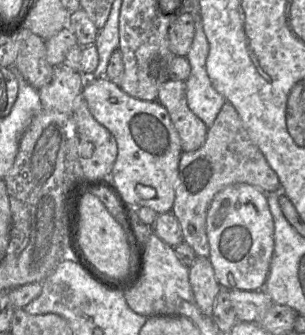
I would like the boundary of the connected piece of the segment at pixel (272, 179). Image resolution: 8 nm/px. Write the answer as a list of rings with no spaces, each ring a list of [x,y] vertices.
[[[226,101],[208,128],[204,144],[195,151],[182,152],[179,162],[172,213],[181,226],[183,241],[192,247],[196,256],[209,257],[206,218],[213,197],[226,186],[237,183],[253,185],[265,193],[281,193],[278,175],[251,140],[233,105]]]

